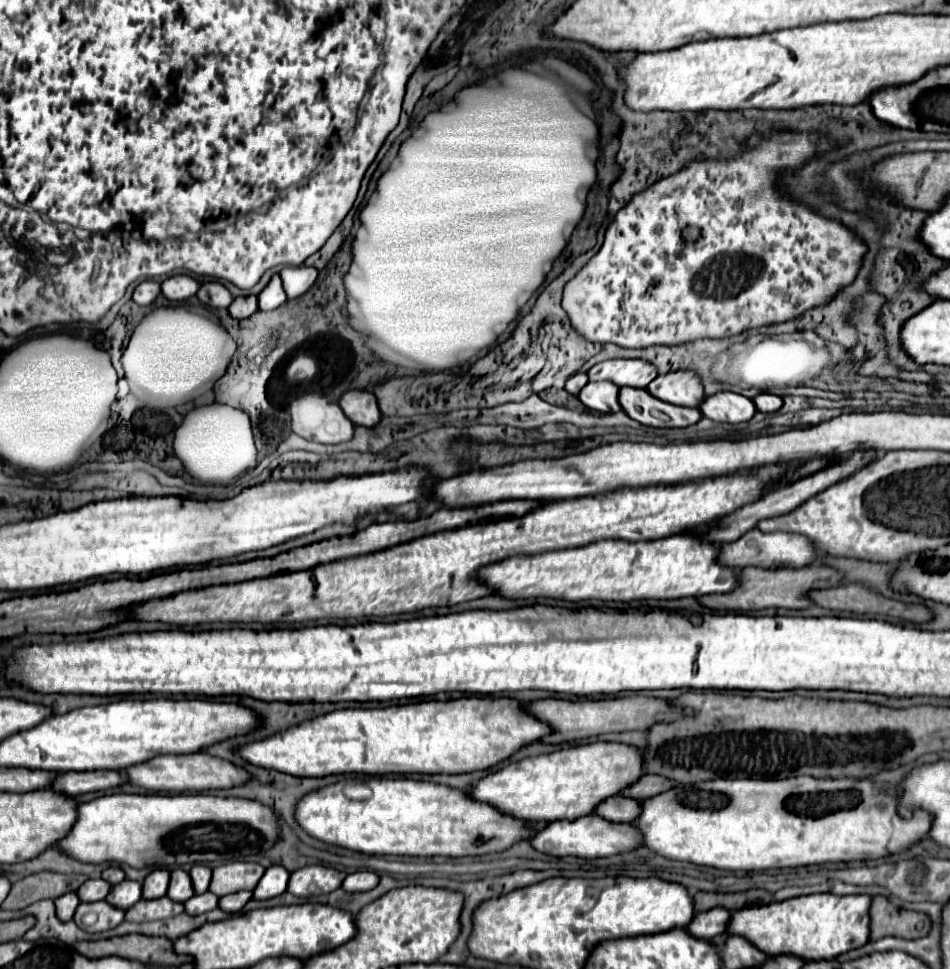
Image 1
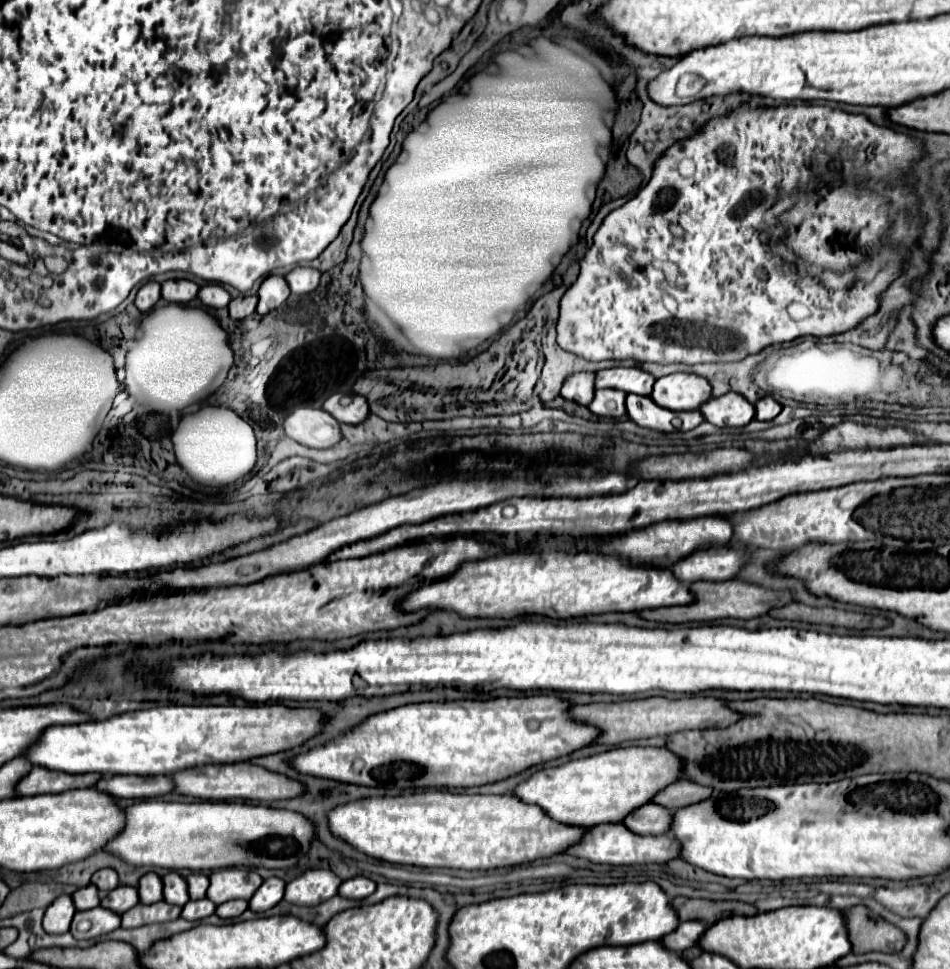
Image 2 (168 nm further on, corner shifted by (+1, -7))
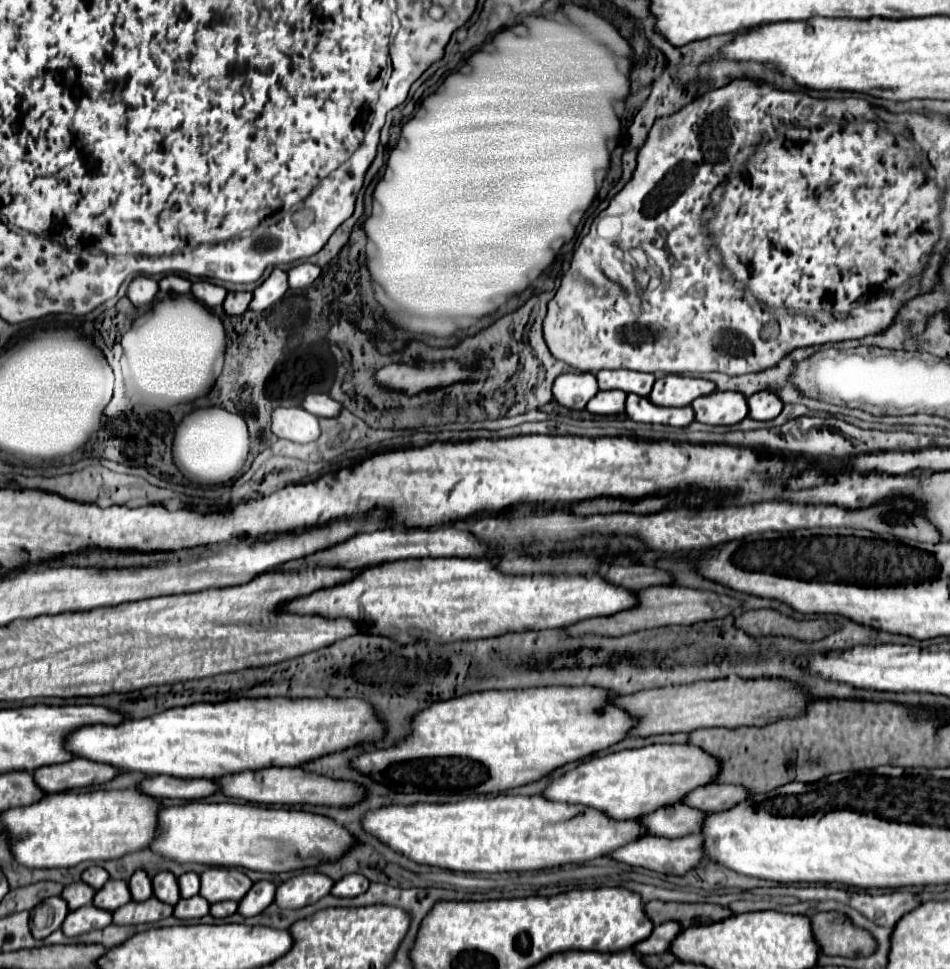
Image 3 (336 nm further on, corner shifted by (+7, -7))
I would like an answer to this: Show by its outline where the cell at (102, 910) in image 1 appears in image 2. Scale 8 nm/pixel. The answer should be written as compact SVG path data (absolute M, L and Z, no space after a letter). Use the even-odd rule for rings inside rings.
M97 907L97 909L89 909L89 911L77 911L71 923L71 933L75 939L93 939L99 935L107 935L111 931L115 931L121 925L121 917L105 907ZM79 921L91 921L91 929L85 933L77 931L77 923Z

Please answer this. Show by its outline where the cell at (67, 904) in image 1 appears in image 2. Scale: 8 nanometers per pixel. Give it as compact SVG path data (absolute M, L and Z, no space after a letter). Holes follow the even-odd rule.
M61 895L61 897L57 897L57 901L53 901L53 905L49 905L45 909L43 929L47 933L51 933L51 935L67 933L73 915L75 915L75 905L73 905L71 897L69 895Z

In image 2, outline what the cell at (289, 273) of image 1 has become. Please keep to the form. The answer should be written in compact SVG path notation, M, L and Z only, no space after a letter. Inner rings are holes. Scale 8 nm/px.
M295 267L291 273L287 273L289 287L297 295L311 293L319 285L319 279L321 279L321 273L313 267Z

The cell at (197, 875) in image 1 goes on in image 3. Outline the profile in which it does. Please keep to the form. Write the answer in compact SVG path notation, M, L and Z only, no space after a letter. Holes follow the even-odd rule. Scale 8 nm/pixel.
M185 873L179 877L179 889L181 897L193 897L199 893L199 875L197 873Z

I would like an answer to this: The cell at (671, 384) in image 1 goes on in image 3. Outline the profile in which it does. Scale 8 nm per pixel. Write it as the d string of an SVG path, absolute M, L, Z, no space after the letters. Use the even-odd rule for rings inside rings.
M665 375L655 381L649 395L651 403L661 407L687 407L693 399L715 391L715 383L685 375Z

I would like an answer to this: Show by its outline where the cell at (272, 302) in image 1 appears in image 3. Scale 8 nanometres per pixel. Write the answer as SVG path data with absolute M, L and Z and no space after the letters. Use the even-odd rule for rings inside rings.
M273 269L273 273L253 291L253 301L249 309L263 311L271 307L277 299L281 299L285 291L287 291L287 273L281 269Z

